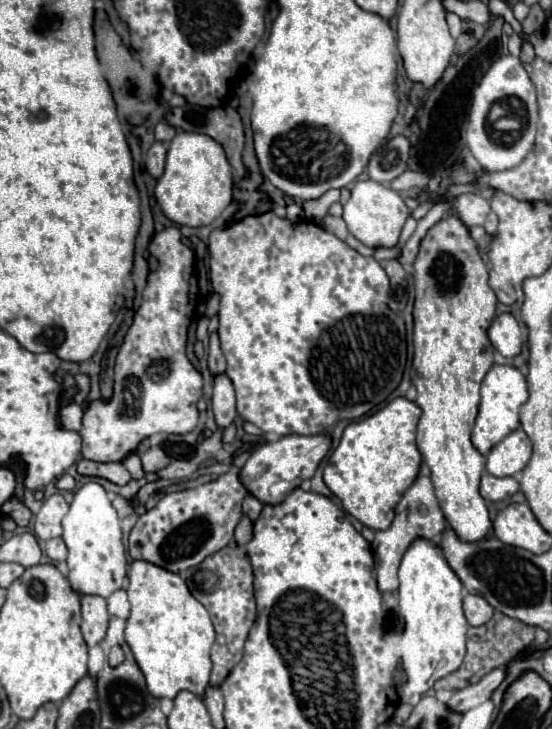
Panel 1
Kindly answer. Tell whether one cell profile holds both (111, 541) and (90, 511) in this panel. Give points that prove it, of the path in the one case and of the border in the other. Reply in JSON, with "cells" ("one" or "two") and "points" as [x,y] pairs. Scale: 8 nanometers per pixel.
{"cells":"one","points":[[98,527]]}

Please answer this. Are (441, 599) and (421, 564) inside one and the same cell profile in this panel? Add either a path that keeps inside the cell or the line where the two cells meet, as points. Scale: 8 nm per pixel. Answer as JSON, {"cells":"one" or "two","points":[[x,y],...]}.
{"cells":"one","points":[[432,581]]}

